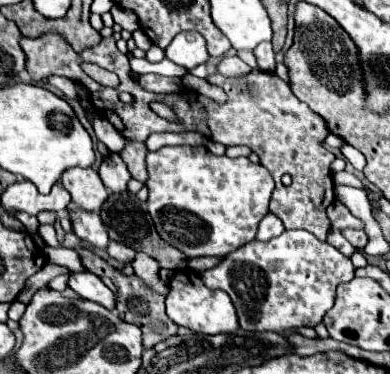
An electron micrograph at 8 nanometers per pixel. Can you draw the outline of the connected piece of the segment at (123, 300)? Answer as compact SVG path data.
M77 247L75 251L81 255L83 265L85 265L91 273L95 273L95 275L99 275L99 277L109 277L109 279L113 281L113 285L117 287L117 311L119 311L119 317L121 317L123 321L127 321L127 323L137 325L137 327L143 331L143 347L145 347L145 349L151 349L151 347L157 345L159 341L165 341L167 337L171 337L171 335L177 333L177 327L179 327L179 325L175 325L175 323L167 317L167 313L165 313L165 297L163 297L163 295L159 295L159 293L155 293L153 289L149 289L149 287L143 283L143 279L139 279L137 275L125 277L121 271L117 271L115 267L111 267L105 259L101 259L99 255L95 255L93 251L81 249L81 247Z

